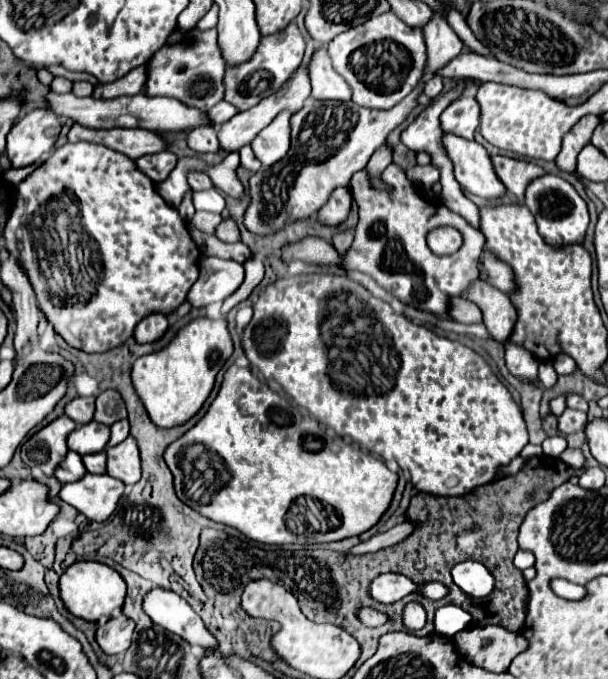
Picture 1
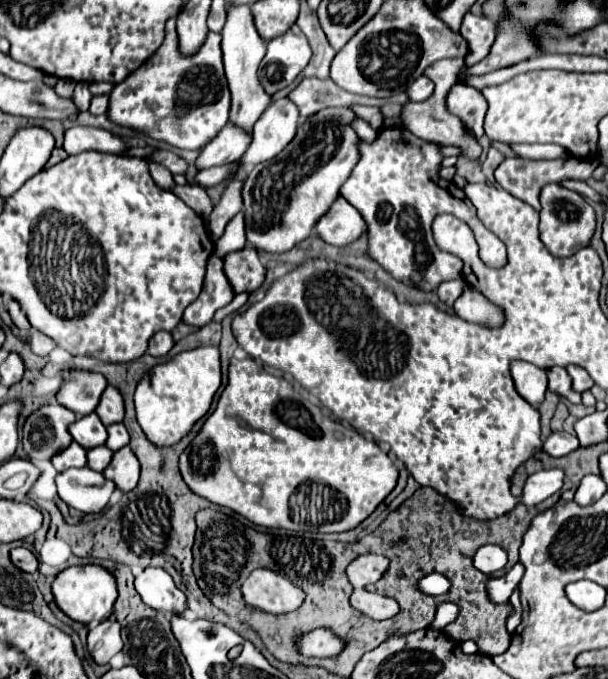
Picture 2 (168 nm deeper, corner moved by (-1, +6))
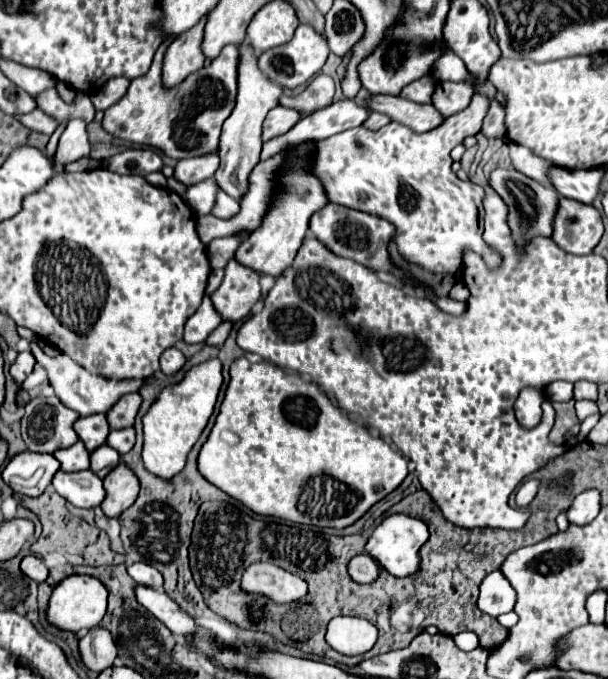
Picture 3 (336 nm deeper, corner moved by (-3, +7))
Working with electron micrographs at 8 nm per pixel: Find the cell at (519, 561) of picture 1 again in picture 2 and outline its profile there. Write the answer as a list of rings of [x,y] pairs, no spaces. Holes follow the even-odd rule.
[[[514,564],[512,570],[508,570],[504,576],[490,578],[486,582],[486,592],[488,592],[490,602],[494,602],[494,604],[506,604],[510,600],[512,592],[516,590],[520,578],[522,578],[522,564]]]

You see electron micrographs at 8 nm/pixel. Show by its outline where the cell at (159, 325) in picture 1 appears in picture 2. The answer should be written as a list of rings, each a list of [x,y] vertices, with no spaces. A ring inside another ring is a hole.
[[[158,332],[152,340],[150,340],[150,348],[148,348],[148,354],[154,356],[154,358],[160,358],[160,356],[166,356],[174,346],[174,340],[170,336],[170,332]]]

